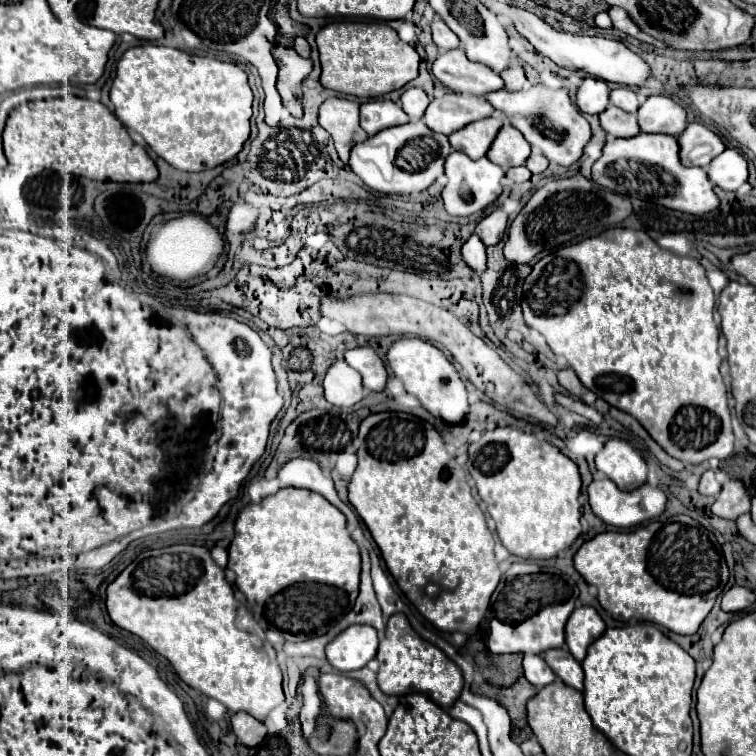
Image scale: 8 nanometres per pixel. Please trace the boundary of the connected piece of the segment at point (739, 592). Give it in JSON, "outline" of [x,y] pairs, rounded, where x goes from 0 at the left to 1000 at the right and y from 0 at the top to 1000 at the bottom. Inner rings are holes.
{"outline":[[[967,775],[954,791],[954,804],[959,810],[978,810],[978,807],[993,802],[996,796],[999,796],[996,780],[983,778],[983,775]]]}

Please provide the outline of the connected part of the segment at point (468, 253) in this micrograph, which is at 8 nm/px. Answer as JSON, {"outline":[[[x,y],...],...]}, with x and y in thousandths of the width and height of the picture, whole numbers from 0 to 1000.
{"outline":[[[623,310],[623,315],[612,323],[610,336],[612,336],[612,344],[618,347],[618,352],[620,352],[626,360],[631,360],[631,362],[642,360],[642,354],[644,354],[642,325],[639,325],[639,320],[636,320],[628,310]]]}

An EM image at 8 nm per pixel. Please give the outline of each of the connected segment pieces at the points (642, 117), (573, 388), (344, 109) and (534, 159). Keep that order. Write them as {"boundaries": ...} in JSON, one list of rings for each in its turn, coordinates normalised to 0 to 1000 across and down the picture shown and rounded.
{"boundaries":[[[[861,127],[845,140],[843,159],[848,175],[882,177],[896,183],[909,164],[909,148],[882,127]]],[[[755,487],[737,492],[737,500],[739,500],[739,508],[742,508],[742,511],[745,511],[745,513],[747,513],[753,521],[758,521],[758,524],[766,524],[766,526],[771,526],[771,524],[774,524],[774,529],[776,529],[776,534],[779,534],[779,537],[787,532],[787,524],[784,524],[784,519],[771,513],[771,508],[766,505],[763,495],[761,495]]],[[[435,130],[422,143],[422,164],[438,177],[448,209],[459,217],[464,196],[485,185],[475,167],[475,138],[459,130]]],[[[705,201],[702,206],[700,206],[700,212],[697,212],[697,217],[694,217],[705,230],[716,230],[716,228],[721,228],[724,225],[724,220],[726,220],[726,212],[716,204],[716,201]]]]}

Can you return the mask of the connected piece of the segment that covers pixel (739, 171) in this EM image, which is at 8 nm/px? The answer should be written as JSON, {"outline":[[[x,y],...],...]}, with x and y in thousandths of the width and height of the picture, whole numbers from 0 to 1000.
{"outline":[[[959,198],[935,220],[938,238],[956,251],[975,251],[991,233],[988,214],[975,198]]]}

